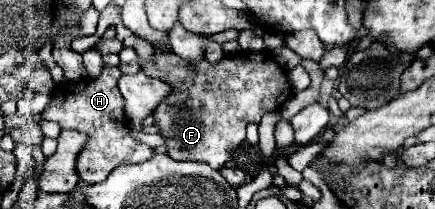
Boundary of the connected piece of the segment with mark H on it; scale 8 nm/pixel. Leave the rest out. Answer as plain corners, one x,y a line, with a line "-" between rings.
104,66
98,80
86,80
82,84
68,86
66,90
58,92
52,98
52,102
46,106
46,110
42,112
44,120
54,120
62,128
82,130
90,136
88,146
78,154
78,160
76,160
78,176
80,176
80,180
84,180
88,184
106,180
108,174
124,162
144,162
144,160
152,158
152,154
154,154
154,150
150,146
134,142
128,134
126,116
122,110
122,94
116,86
118,78
120,78
118,68

